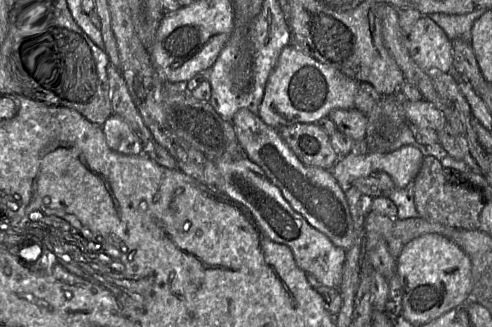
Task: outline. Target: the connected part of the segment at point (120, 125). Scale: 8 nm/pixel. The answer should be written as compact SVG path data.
M112 114L101 126L108 146L124 155L141 155L144 145L140 137L120 116Z

